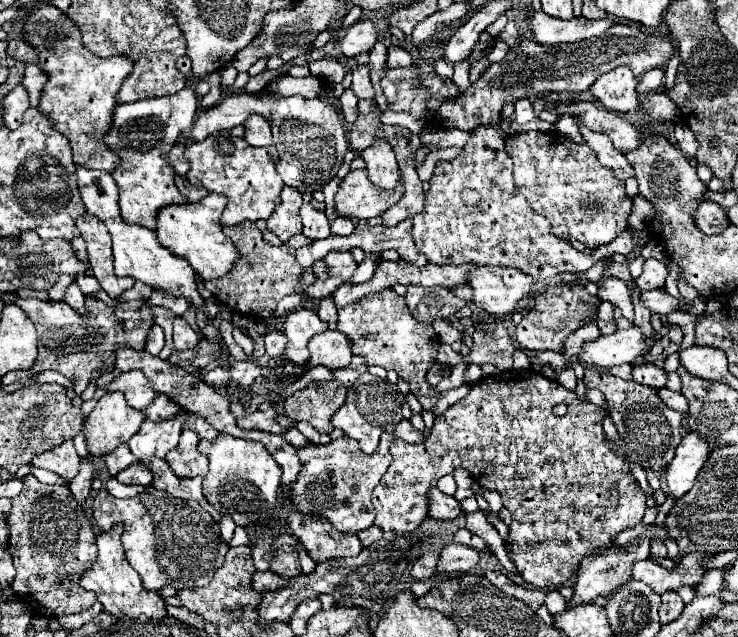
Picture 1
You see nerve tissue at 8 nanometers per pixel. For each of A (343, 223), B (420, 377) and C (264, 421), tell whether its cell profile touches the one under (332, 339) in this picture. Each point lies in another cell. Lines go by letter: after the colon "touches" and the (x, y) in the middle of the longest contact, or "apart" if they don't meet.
A: apart
B: touches (348, 337)
C: apart

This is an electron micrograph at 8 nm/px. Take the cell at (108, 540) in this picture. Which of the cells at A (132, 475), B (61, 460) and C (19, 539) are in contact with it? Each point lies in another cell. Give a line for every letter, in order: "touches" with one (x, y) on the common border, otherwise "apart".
A: apart
B: apart
C: touches (88, 567)

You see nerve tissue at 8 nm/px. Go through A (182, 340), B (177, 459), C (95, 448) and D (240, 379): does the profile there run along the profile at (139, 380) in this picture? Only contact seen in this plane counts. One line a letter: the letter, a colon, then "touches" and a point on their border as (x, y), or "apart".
A: apart
B: apart
C: touches (126, 400)
D: apart

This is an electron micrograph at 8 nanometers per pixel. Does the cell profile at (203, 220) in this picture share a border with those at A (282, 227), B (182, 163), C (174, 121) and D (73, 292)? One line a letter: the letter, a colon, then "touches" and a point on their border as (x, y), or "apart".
A: apart
B: apart
C: touches (164, 207)
D: apart

